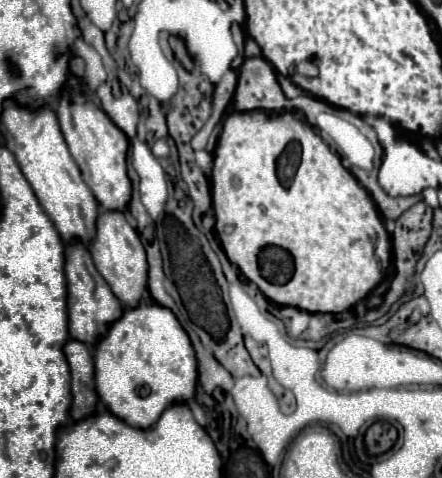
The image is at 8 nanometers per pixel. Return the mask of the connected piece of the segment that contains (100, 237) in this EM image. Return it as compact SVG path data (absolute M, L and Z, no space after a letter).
M101 211L97 217L97 233L89 245L93 255L93 263L103 279L109 283L115 297L121 305L135 307L143 299L143 291L147 287L147 257L143 245L139 241L137 231L127 223L121 211Z

